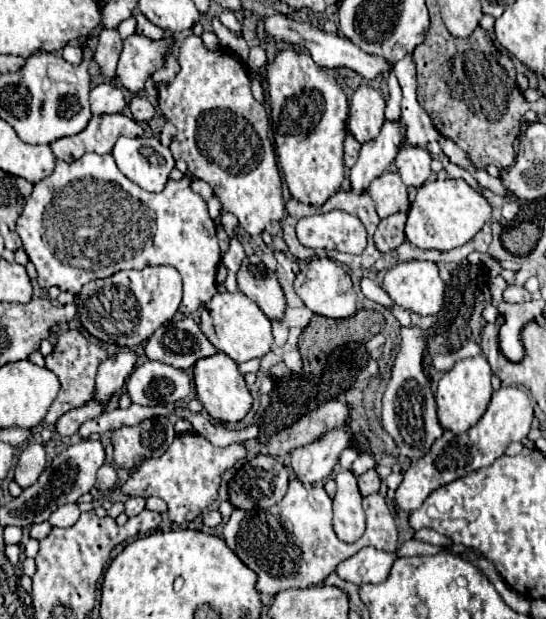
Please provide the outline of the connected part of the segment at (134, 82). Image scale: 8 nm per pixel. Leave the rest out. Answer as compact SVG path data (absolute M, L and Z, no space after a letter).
M133 33L123 41L117 79L127 91L139 95L145 89L147 77L165 65L165 55L173 53L173 47L175 39L171 35L149 39L145 35Z

